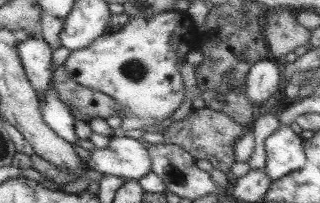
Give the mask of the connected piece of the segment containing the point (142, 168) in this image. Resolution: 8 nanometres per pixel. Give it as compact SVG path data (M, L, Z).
M118 134L109 138L107 148L93 148L85 166L99 174L137 181L150 171L149 153L139 140Z

